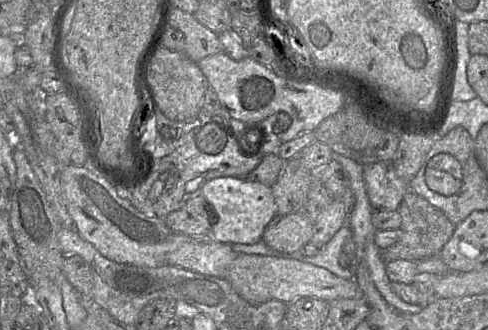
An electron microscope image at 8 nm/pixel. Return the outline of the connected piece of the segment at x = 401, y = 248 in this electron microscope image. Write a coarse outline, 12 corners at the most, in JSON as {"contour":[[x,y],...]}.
{"contour":[[413,191],[398,212],[400,238],[386,263],[438,256],[456,225]]}

